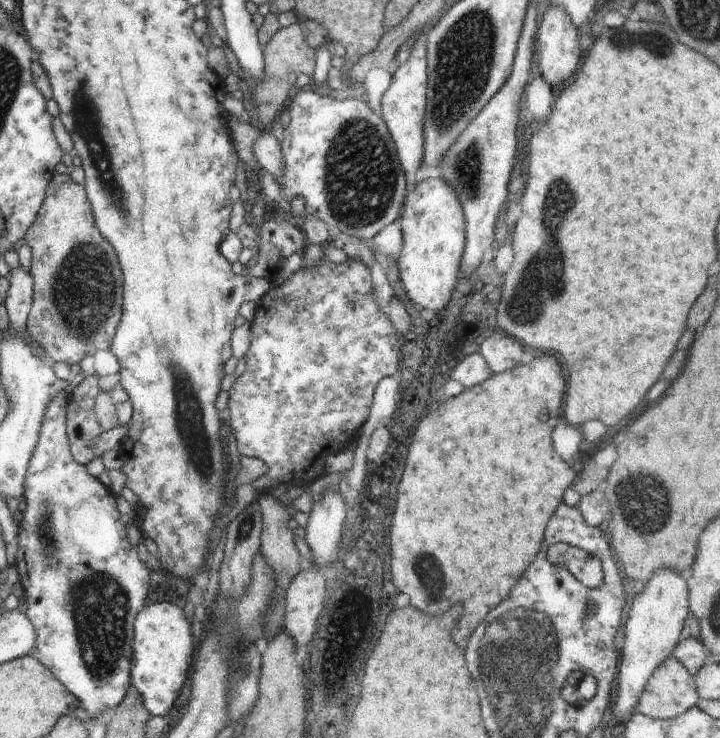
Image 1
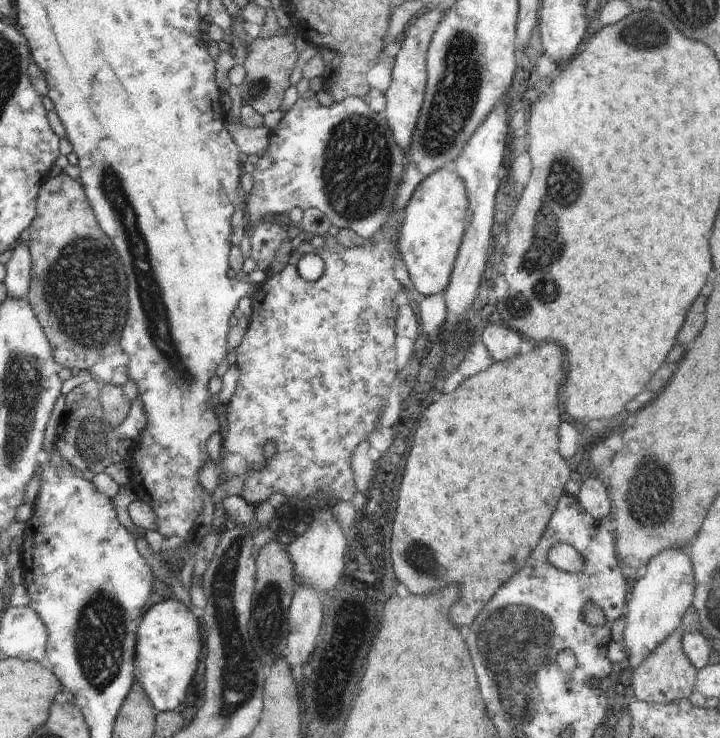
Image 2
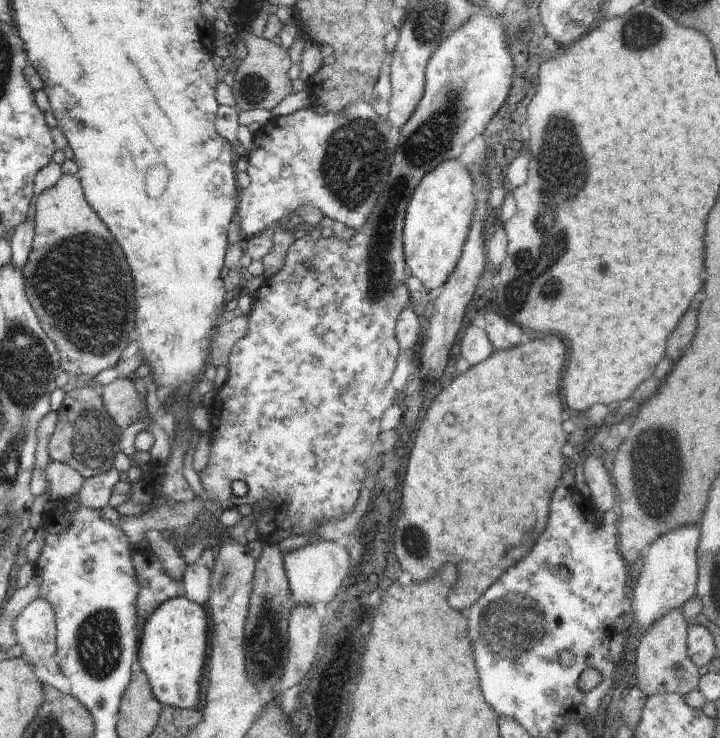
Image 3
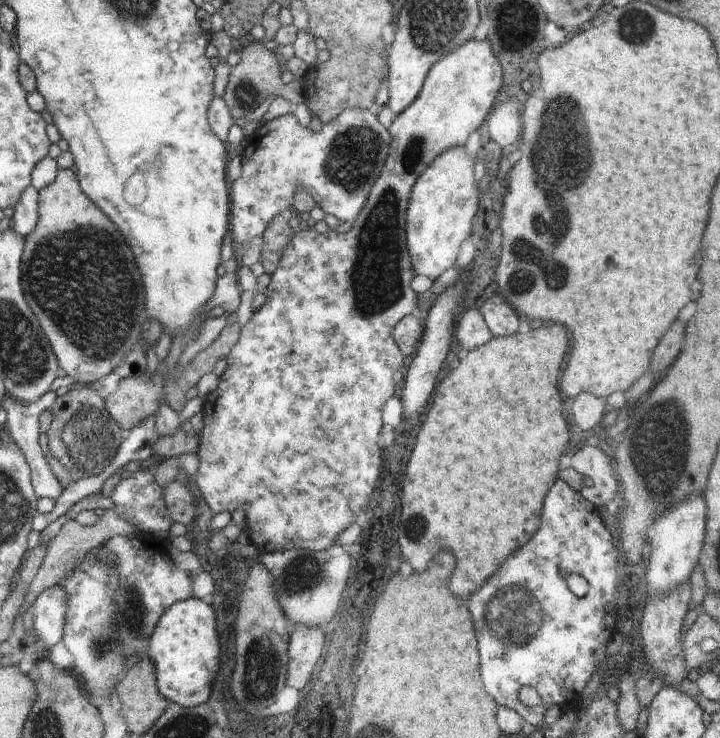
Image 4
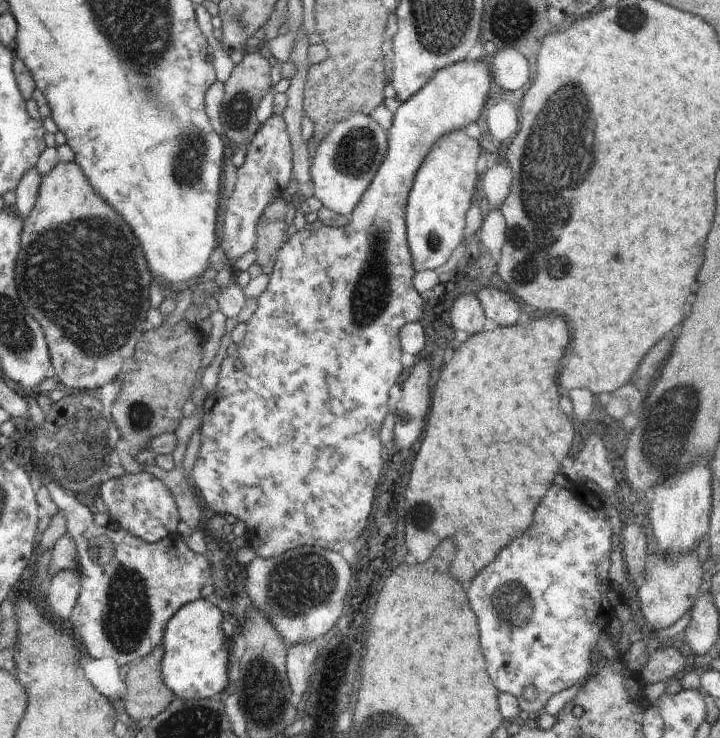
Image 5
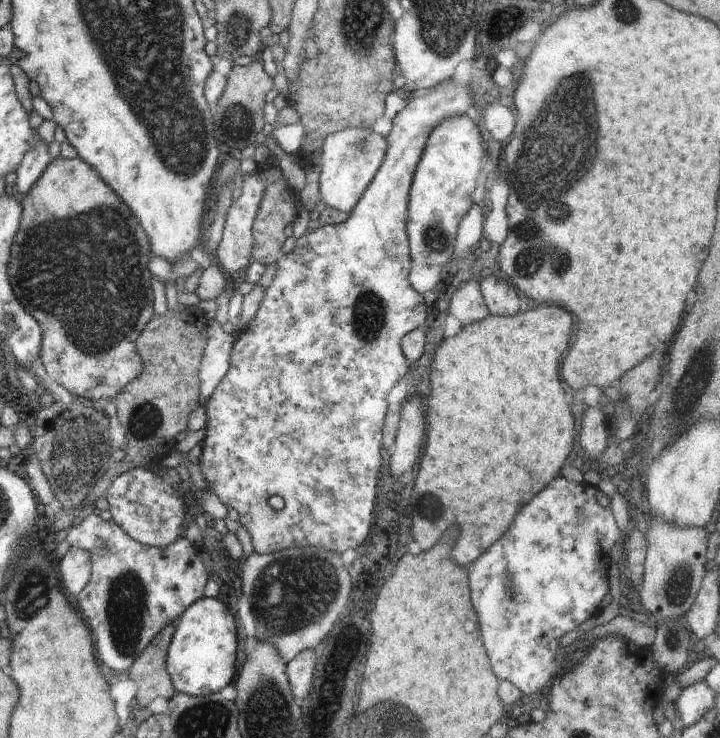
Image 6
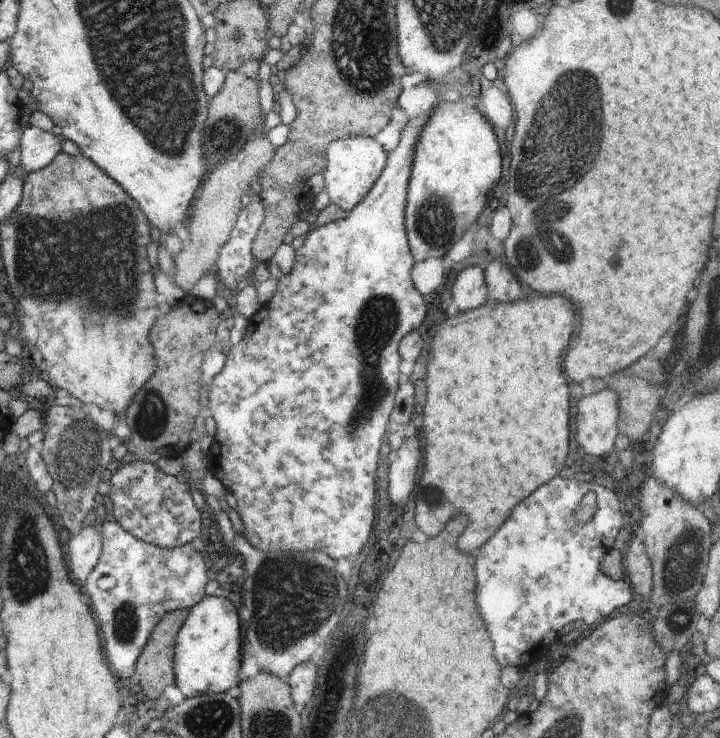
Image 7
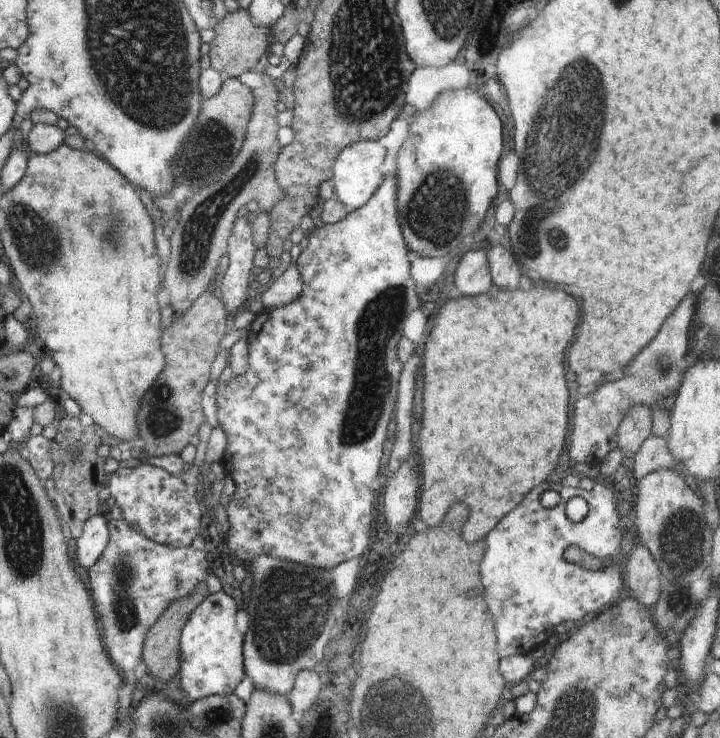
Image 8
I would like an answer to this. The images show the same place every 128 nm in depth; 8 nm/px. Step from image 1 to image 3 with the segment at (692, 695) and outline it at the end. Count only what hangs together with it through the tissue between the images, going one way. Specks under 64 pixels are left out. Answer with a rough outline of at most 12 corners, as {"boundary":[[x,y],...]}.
{"boundary":[[682,609],[640,636],[637,686],[647,696],[699,685]]}

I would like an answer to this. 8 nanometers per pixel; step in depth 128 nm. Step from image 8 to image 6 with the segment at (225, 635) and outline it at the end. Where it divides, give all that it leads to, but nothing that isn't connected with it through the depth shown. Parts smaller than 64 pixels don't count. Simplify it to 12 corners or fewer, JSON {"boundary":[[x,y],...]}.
{"boundary":[[217,597],[178,618],[167,650],[176,690],[233,683],[236,622]]}

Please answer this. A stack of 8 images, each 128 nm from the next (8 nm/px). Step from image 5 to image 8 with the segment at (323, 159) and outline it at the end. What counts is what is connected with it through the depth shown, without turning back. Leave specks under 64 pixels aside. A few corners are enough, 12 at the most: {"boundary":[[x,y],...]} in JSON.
{"boundary":[[360,141],[340,151],[329,184],[348,210],[385,180],[386,149]]}

